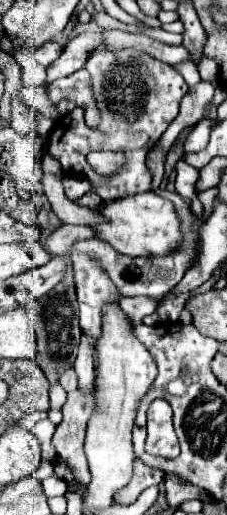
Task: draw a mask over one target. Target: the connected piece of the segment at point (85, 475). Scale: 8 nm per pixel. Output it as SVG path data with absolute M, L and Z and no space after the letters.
M95 383L89 393L81 389L67 393L67 401L63 405L63 421L57 425L51 441L57 455L69 465L79 483L91 481L87 459L83 453L83 441L85 429L95 411L95 393L97 393Z

